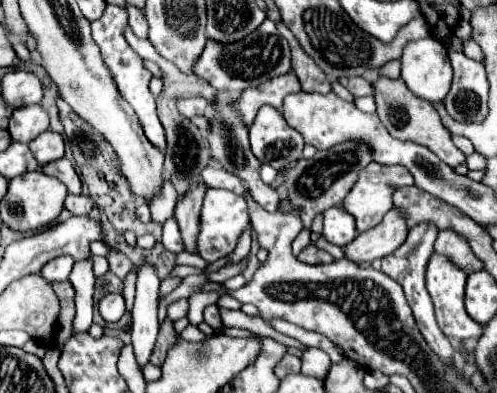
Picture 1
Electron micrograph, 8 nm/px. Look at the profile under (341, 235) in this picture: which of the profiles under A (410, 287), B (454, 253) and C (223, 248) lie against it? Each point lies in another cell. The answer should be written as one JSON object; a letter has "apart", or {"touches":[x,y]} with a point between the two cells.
{"A":"apart","B":"apart","C":"apart"}

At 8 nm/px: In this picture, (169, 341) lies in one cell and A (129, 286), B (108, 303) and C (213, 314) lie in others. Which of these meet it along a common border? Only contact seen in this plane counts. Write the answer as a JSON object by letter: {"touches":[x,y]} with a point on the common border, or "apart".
{"A":"apart","B":"apart","C":"apart"}

